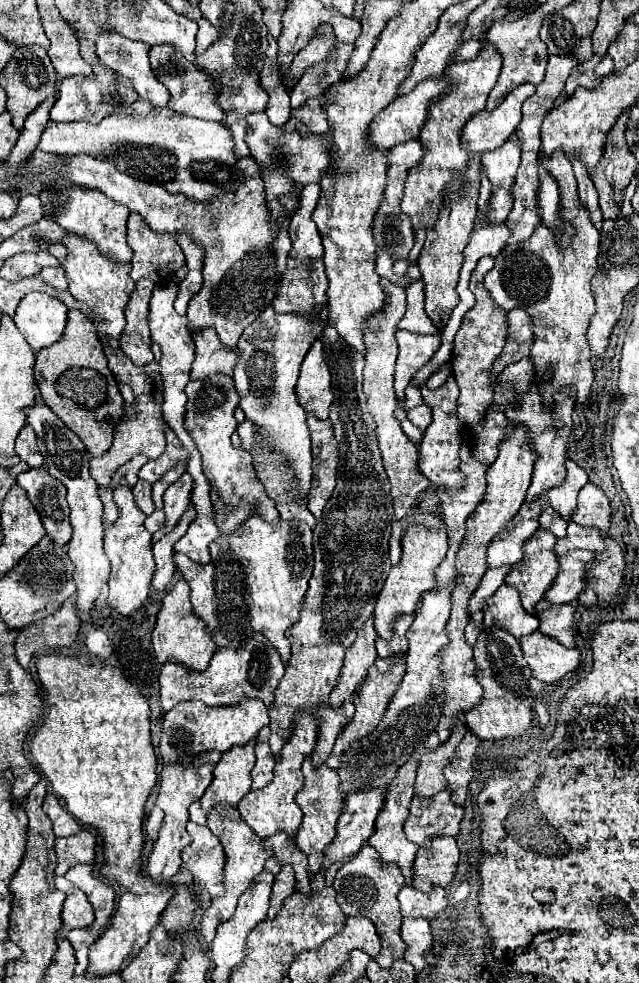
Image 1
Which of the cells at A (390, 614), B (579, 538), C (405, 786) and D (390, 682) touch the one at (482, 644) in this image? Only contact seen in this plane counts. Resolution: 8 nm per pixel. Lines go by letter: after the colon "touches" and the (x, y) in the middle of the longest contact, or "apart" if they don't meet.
A: apart
B: apart
C: apart
D: apart

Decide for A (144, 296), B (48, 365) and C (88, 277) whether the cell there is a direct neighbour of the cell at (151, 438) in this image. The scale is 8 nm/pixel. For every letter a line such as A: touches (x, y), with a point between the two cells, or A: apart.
A: touches (134, 362)
B: touches (114, 434)
C: touches (109, 348)

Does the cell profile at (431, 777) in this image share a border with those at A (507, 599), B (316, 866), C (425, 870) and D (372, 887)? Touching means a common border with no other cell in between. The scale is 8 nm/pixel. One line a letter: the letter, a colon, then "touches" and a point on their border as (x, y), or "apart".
A: apart
B: apart
C: apart
D: apart

